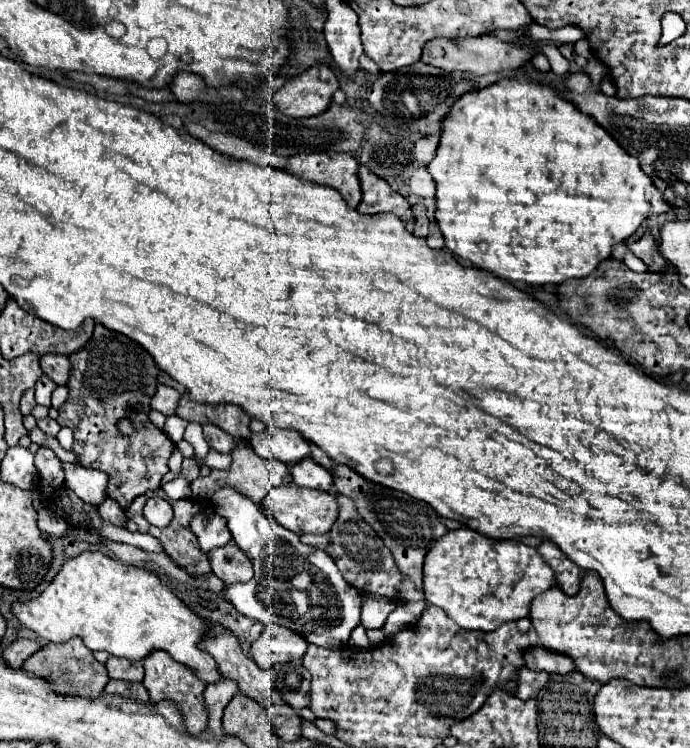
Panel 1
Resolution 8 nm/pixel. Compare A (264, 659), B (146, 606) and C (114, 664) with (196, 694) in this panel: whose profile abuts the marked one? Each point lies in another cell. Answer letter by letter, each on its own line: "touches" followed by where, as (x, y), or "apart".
A: apart
B: touches (176, 660)
C: touches (144, 671)

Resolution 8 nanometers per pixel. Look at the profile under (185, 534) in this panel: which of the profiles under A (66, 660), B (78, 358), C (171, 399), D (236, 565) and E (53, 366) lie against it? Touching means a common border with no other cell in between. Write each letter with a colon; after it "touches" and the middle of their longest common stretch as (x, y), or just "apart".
A: apart
B: touches (138, 496)
C: apart
D: touches (209, 562)
E: apart

